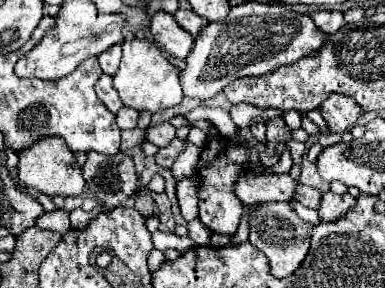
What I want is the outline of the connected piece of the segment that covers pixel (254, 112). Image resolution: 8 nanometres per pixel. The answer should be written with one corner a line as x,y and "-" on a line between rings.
246,103
232,105
232,109
230,109
230,117
232,117
232,121
236,123
238,129
250,127
250,124
254,119
260,118
269,121
280,116
282,116
282,112
276,111
276,109
260,109
260,107
246,105

